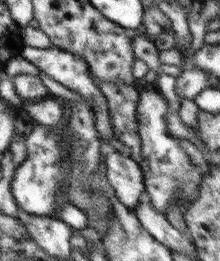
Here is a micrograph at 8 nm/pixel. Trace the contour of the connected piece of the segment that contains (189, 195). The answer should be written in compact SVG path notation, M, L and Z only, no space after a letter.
M156 88L142 89L138 98L138 133L142 143L141 169L145 177L145 190L148 191L152 201L152 207L166 216L168 205L174 201L174 205L182 207L182 214L190 207L190 203L198 197L203 174L192 163L190 156L180 146L180 138L170 134L168 130L168 101Z

